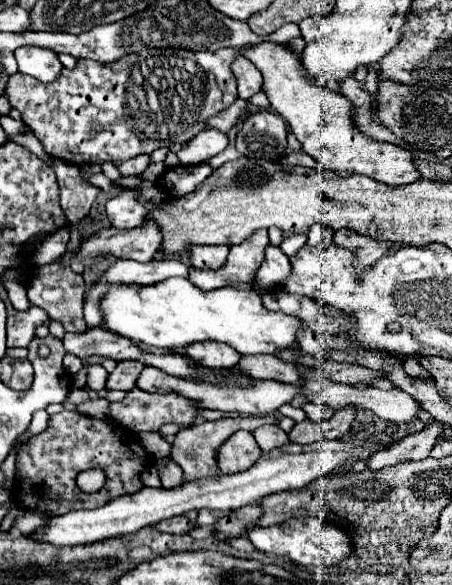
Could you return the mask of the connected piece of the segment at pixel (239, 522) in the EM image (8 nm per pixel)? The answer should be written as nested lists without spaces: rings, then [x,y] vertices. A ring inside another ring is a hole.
[[[246,506],[246,508],[238,508],[234,512],[230,512],[228,516],[220,518],[212,528],[214,528],[214,536],[220,542],[230,542],[232,538],[242,536],[242,528],[246,528],[246,524],[252,524],[258,516],[262,514],[262,508],[258,506]]]

